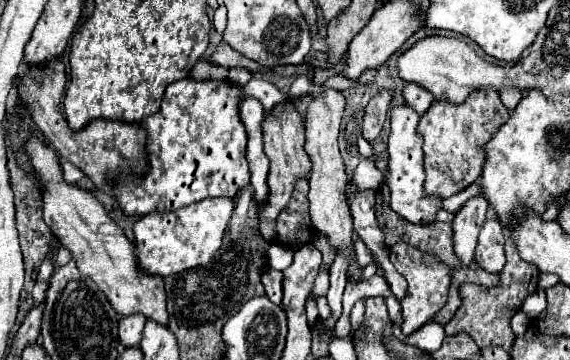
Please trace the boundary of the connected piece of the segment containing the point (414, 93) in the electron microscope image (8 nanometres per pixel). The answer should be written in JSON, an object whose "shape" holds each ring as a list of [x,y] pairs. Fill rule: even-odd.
{"shape":[[[409,82],[403,88],[403,96],[405,96],[407,106],[411,106],[419,116],[423,116],[429,110],[429,106],[435,102],[435,98],[425,88],[421,88],[419,84],[413,84],[413,82]]]}

